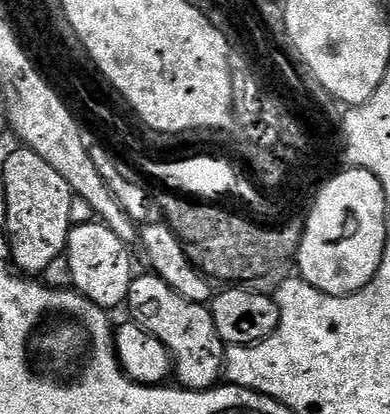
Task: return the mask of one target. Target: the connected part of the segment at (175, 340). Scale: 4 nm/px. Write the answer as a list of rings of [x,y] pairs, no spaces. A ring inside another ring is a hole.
[[[136,274],[129,285],[125,307],[126,310],[131,310],[130,318],[141,329],[145,329],[153,337],[157,337],[157,341],[161,341],[161,345],[165,345],[169,349],[173,375],[176,380],[179,378],[178,386],[180,388],[189,391],[211,390],[220,382],[225,371],[225,344],[223,338],[217,333],[217,325],[213,325],[210,306],[189,301],[185,297],[181,297],[181,293],[169,289],[169,285],[165,285],[165,281],[161,281],[158,275],[146,274]]]

